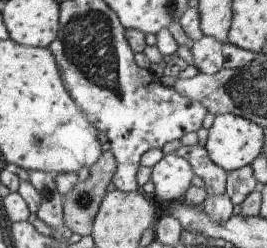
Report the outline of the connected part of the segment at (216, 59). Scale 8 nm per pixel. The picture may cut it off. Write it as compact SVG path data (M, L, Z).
M203 35L191 46L191 56L193 56L193 66L199 73L212 75L223 69L224 54L223 43L209 35Z

